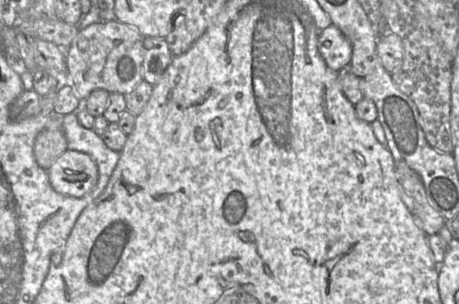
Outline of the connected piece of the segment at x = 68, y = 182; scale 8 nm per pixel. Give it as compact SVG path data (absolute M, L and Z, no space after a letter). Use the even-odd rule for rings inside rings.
M68 149L48 169L48 175L56 192L82 197L97 183L98 166L86 153Z

